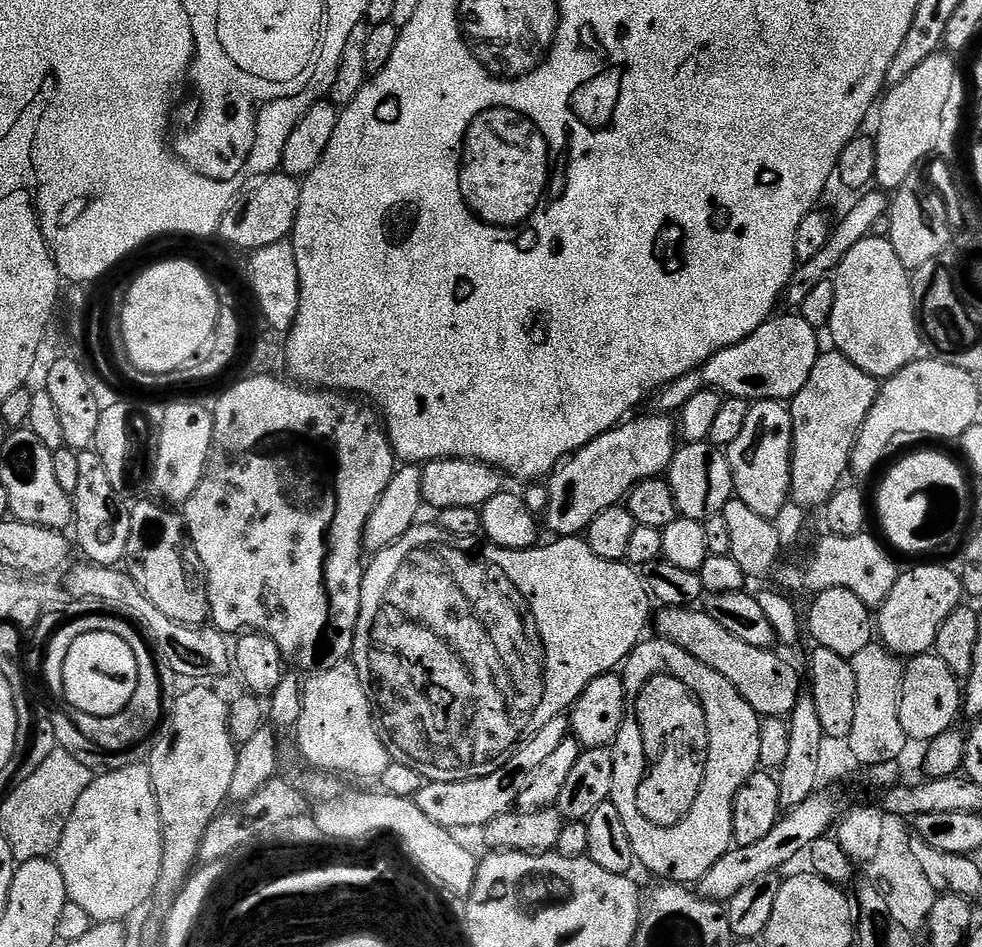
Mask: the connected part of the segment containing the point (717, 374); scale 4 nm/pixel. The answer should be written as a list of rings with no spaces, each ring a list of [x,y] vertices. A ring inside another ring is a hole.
[[[798,314],[773,315],[750,338],[714,354],[706,363],[699,365],[695,372],[688,372],[670,384],[659,389],[655,397],[661,413],[676,414],[694,398],[703,388],[715,390],[725,397],[737,396],[749,402],[757,400],[791,401],[792,397],[806,386],[806,378],[810,378],[810,370],[814,370],[814,362],[821,354],[822,345],[817,329],[810,326]]]

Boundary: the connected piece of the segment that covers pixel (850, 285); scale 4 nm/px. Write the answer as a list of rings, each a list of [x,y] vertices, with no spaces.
[[[870,235],[836,267],[834,310],[827,331],[832,332],[835,351],[841,352],[858,370],[877,378],[898,374],[921,355],[922,329],[918,301],[912,296],[912,277],[894,254],[891,240]]]

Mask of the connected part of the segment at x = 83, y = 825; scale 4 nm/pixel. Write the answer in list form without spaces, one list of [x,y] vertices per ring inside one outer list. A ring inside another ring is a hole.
[[[147,763],[128,764],[125,768],[116,768],[93,779],[86,794],[78,798],[78,806],[74,806],[70,822],[66,822],[54,859],[62,870],[62,878],[66,878],[69,901],[82,906],[95,923],[127,921],[131,912],[138,911],[147,900],[149,903],[153,899],[162,870],[162,830]]]

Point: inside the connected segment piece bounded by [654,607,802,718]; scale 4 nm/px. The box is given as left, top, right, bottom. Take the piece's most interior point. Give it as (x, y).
(771, 686)

